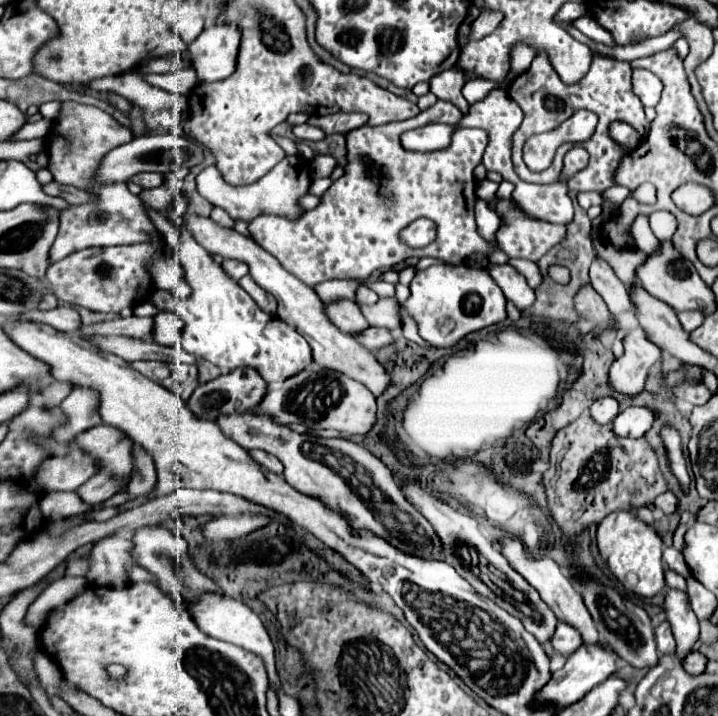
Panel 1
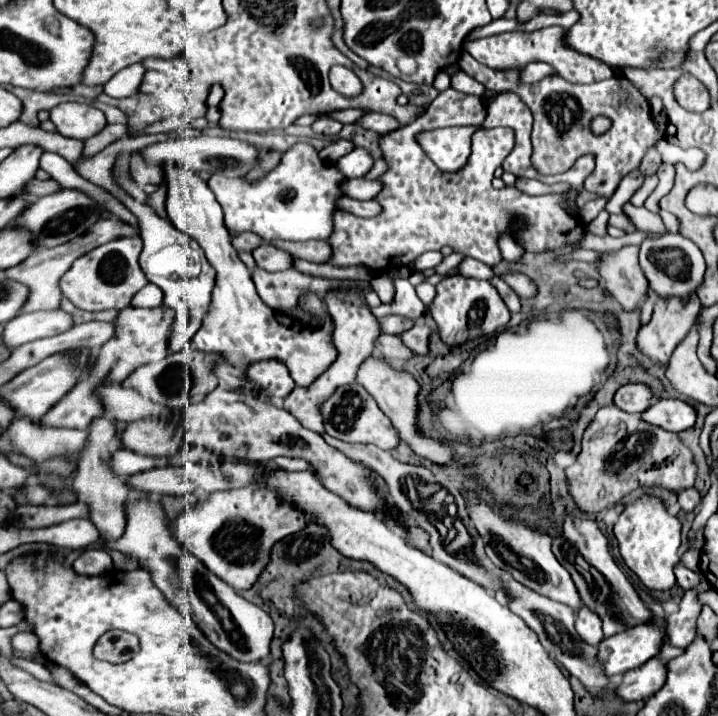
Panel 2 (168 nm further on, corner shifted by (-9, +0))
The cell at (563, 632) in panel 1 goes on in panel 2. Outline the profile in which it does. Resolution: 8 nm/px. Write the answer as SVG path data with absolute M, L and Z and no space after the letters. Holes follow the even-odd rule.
M582 607L578 611L578 615L576 615L576 631L578 631L580 639L584 639L584 643L590 643L594 647L604 639L600 617L596 613L592 613L588 607Z

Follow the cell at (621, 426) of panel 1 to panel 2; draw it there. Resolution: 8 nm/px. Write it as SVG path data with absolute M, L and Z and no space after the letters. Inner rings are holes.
M658 399L644 413L642 419L650 425L662 427L670 433L680 433L694 425L696 411L680 399Z

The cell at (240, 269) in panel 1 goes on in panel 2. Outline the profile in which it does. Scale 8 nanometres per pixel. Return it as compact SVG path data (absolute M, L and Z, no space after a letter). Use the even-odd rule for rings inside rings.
M262 245L254 251L254 259L256 259L256 265L264 271L284 271L284 269L290 269L292 267L292 259L286 251L282 249L276 249L272 245Z

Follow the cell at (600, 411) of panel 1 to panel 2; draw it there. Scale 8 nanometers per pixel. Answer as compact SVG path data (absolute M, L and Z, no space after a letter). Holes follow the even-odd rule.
M624 385L614 395L614 405L626 413L642 413L652 397L650 389L644 385Z

